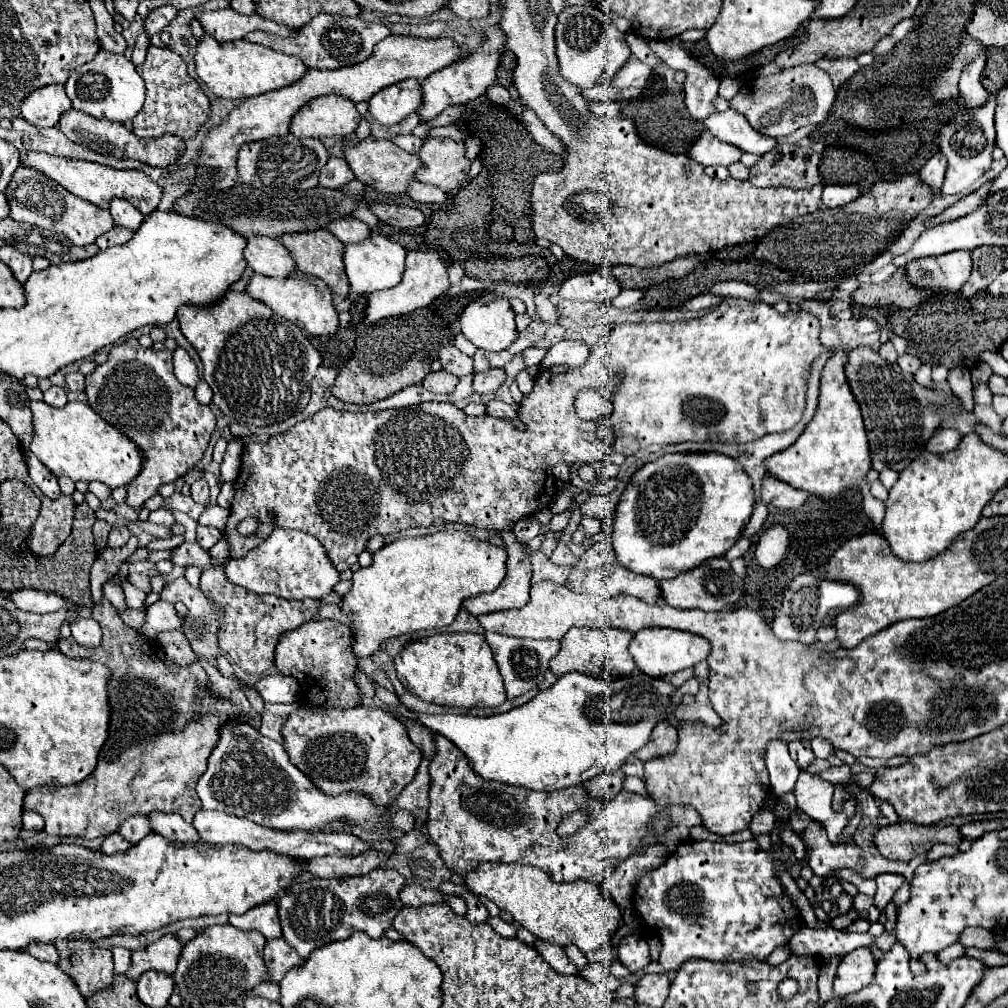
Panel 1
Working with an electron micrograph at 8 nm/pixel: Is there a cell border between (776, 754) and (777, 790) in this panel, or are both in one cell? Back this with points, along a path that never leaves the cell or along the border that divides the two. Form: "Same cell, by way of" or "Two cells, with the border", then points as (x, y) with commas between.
Same cell, by way of (773, 771)

